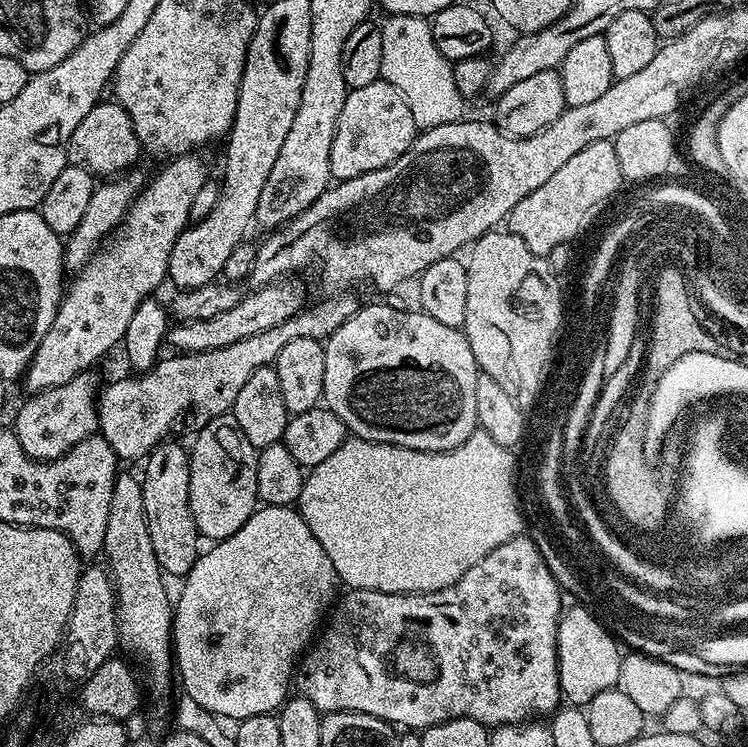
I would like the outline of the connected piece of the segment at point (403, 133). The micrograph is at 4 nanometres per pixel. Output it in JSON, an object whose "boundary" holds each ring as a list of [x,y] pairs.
{"boundary":[[[383,78],[370,82],[370,86],[358,86],[349,91],[346,102],[342,102],[342,114],[338,114],[338,126],[334,130],[334,146],[330,146],[330,170],[332,171],[333,181],[339,182],[349,180],[350,178],[358,178],[362,174],[370,174],[370,170],[382,170],[382,166],[390,166],[390,162],[394,162],[404,153],[404,151],[412,145],[413,140],[418,135],[418,127],[416,128],[416,116],[413,105],[406,102],[406,98],[398,89],[390,82],[386,82]]]}

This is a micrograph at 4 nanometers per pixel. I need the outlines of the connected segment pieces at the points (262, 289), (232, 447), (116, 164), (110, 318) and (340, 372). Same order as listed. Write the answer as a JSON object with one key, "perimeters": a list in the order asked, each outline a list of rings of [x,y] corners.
{"perimeters":[[[[281,278],[270,284],[253,287],[252,293],[241,295],[239,302],[230,306],[230,310],[217,314],[209,320],[185,320],[177,323],[169,331],[166,340],[173,344],[177,353],[205,352],[218,350],[222,346],[230,346],[234,342],[242,342],[242,338],[250,338],[254,334],[262,334],[262,330],[270,330],[292,316],[297,316],[305,305],[304,288],[296,278]]],[[[230,414],[211,420],[205,428],[195,433],[193,444],[190,444],[192,469],[190,470],[190,510],[194,514],[196,529],[201,537],[209,541],[219,542],[233,536],[258,507],[256,495],[256,479],[258,478],[258,450],[242,434],[238,422]]],[[[115,102],[96,104],[94,110],[90,110],[90,114],[86,114],[82,122],[78,122],[74,134],[70,134],[68,163],[84,168],[96,178],[112,178],[127,173],[139,156],[142,156],[142,149],[138,134],[134,134],[130,114],[126,114],[123,106]]],[[[185,154],[167,161],[168,164],[156,178],[137,195],[128,207],[124,220],[116,227],[116,231],[101,245],[96,255],[79,269],[76,278],[69,283],[64,296],[61,297],[59,309],[56,311],[54,322],[42,338],[38,350],[24,375],[27,391],[37,392],[54,386],[65,385],[78,374],[89,371],[104,354],[114,346],[119,345],[134,316],[134,310],[142,301],[149,299],[162,282],[165,283],[168,274],[170,252],[174,242],[184,233],[190,223],[190,206],[209,179],[208,168],[200,154]]],[[[388,304],[357,307],[356,313],[323,341],[326,378],[322,400],[353,436],[419,452],[449,452],[478,430],[478,378],[482,373],[461,329],[445,326],[422,310],[415,311],[403,312]]]]}

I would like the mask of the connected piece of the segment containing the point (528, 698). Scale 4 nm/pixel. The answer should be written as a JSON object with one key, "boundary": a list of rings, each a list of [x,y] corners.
{"boundary":[[[521,534],[510,538],[510,542],[502,542],[502,546],[490,550],[490,554],[486,554],[486,558],[482,558],[474,566],[470,566],[470,570],[466,570],[466,574],[462,574],[462,578],[458,578],[456,584],[446,586],[437,592],[379,592],[378,590],[354,588],[345,593],[345,596],[343,593],[339,597],[338,603],[331,609],[330,615],[327,617],[322,631],[315,637],[314,643],[300,657],[294,673],[295,687],[300,687],[297,688],[299,695],[314,702],[314,706],[321,714],[361,712],[377,716],[380,720],[387,720],[393,726],[401,724],[404,727],[401,729],[404,730],[433,728],[435,724],[441,724],[454,718],[474,718],[474,722],[495,730],[505,724],[523,724],[533,718],[551,717],[561,707],[562,693],[556,631],[562,615],[562,607],[560,608],[562,589],[552,576],[550,567],[543,560],[537,541],[533,537],[531,540],[527,534]]]}

